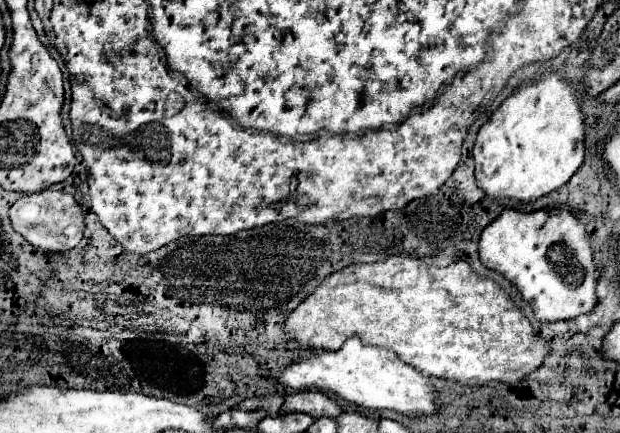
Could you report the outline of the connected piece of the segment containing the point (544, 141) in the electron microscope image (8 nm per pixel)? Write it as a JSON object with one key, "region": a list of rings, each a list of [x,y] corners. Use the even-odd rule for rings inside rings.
{"region":[[[555,72],[541,74],[537,82],[525,84],[519,90],[515,90],[499,106],[499,110],[493,112],[489,122],[481,126],[473,148],[475,178],[479,190],[487,196],[495,196],[497,200],[513,196],[511,200],[517,200],[519,204],[533,204],[535,200],[551,194],[553,190],[569,182],[569,178],[583,164],[583,152],[585,152],[583,134],[585,134],[585,124],[581,108],[577,106],[577,98],[569,82],[557,76]]]}

